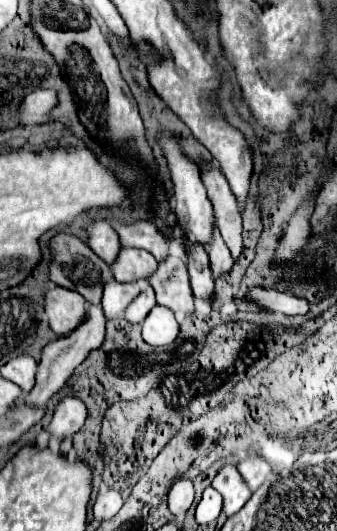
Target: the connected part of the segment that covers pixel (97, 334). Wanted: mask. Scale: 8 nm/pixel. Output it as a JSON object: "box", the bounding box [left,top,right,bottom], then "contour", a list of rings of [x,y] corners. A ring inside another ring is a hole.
{"box":[24,303,106,401],"contour":[[[86,303],[86,315],[82,319],[82,323],[66,337],[50,343],[44,347],[42,351],[42,361],[38,365],[38,375],[36,375],[36,385],[34,389],[24,397],[24,401],[48,401],[72,375],[72,369],[76,369],[76,365],[80,365],[80,361],[96,347],[102,345],[104,341],[104,333],[106,333],[106,315],[102,311],[100,305],[92,305]]]}

